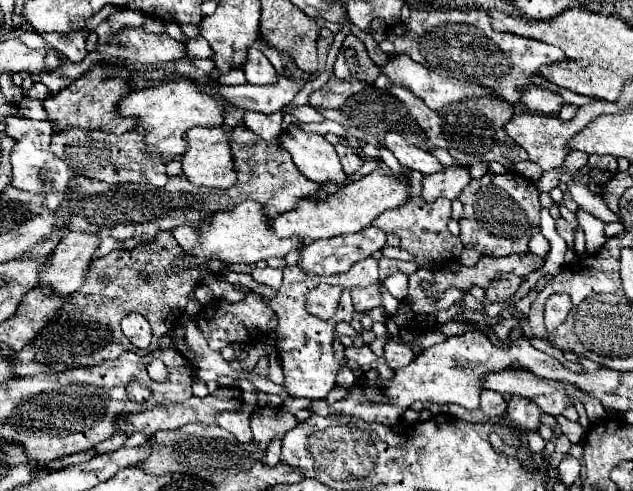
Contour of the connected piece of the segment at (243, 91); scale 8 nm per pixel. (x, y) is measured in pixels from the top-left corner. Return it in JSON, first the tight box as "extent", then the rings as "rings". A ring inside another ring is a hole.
{"extent":[219,76,307,114],"rings":[[[279,76],[275,84],[267,84],[267,86],[253,86],[253,84],[221,86],[219,84],[219,94],[231,100],[235,106],[241,106],[243,110],[273,114],[281,110],[285,104],[289,104],[305,84],[307,80],[299,80],[293,76]]]}

